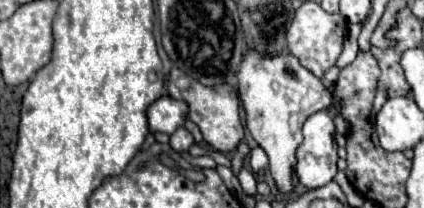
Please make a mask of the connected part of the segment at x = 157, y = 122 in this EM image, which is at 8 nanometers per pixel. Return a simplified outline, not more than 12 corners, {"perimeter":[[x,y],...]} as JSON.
{"perimeter":[[163,96],[147,110],[153,132],[173,134],[185,124],[189,106]]}

